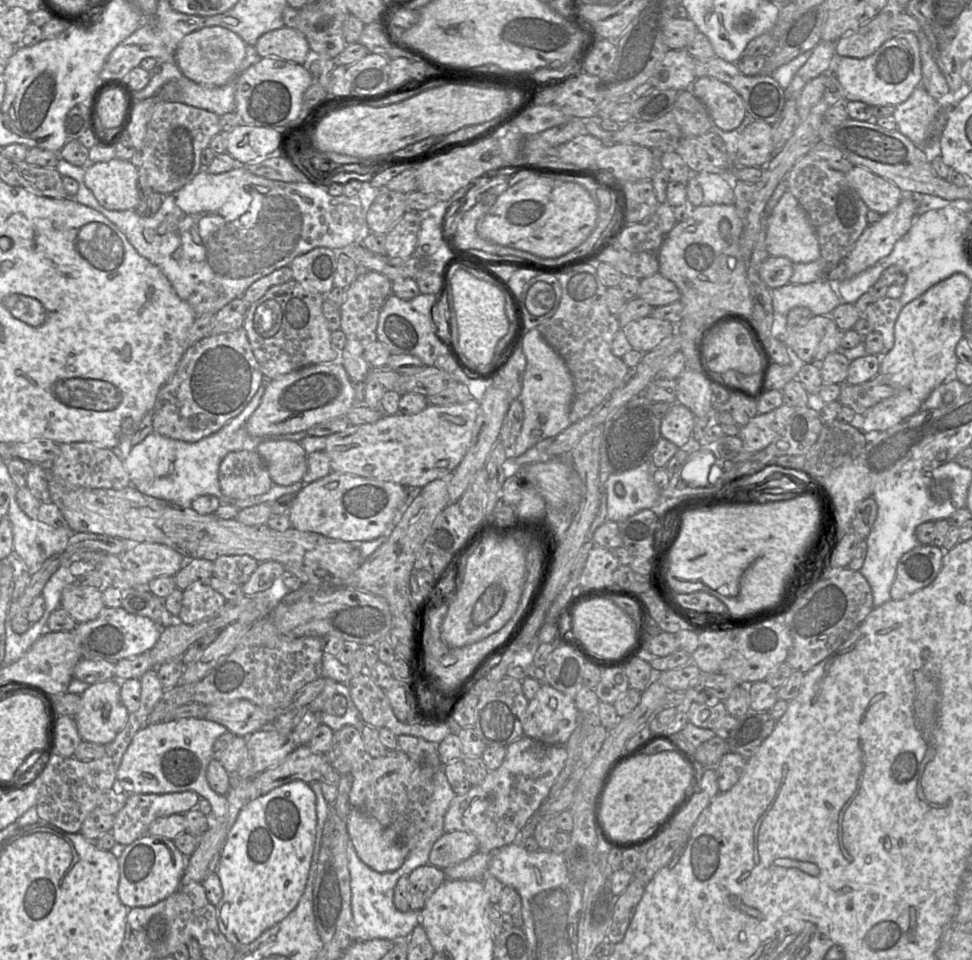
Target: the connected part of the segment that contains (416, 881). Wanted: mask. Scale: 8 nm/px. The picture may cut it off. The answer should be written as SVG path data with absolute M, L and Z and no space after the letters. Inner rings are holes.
M431 864L420 866L409 875L410 910L420 912L431 895L445 882L443 869Z

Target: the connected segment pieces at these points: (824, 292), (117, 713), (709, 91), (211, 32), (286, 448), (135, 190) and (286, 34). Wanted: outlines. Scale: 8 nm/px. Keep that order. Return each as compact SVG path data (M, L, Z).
M825 279L807 284L788 283L771 291L772 307L777 318L786 318L788 312L798 306L809 308L813 315L830 315L843 303Z
M110 679L96 683L81 694L80 709L74 719L82 741L106 745L125 727L129 711L121 702L120 682Z
M698 78L690 90L704 104L713 123L723 131L736 129L747 115L740 95L715 78Z
M210 26L186 35L176 49L174 60L190 80L204 87L218 87L227 84L238 74L245 56L246 43L238 34L221 26Z
M265 438L256 451L265 462L274 484L288 486L302 480L308 454L298 441Z
M114 158L87 165L84 182L108 210L133 210L142 197L138 168L130 160Z
M287 26L263 34L255 48L262 58L281 58L301 65L308 62L311 52L305 36Z

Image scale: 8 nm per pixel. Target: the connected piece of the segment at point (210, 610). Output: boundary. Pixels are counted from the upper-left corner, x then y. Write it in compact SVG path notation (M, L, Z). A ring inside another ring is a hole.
M196 582L183 591L182 608L176 620L187 625L199 623L216 615L226 602L207 582Z

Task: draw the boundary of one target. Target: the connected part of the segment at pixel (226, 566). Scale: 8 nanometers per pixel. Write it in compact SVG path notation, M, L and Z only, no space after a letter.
M248 555L221 556L213 561L213 576L241 586L258 565L259 562Z

